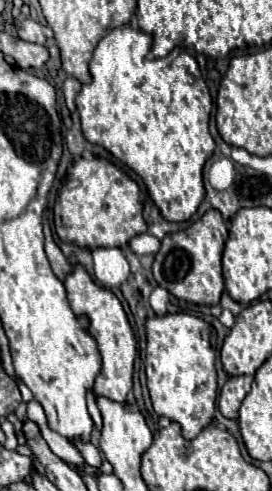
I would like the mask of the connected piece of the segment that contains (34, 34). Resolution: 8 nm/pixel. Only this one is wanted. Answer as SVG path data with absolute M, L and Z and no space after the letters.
M26 18L22 20L18 26L18 36L26 42L34 42L34 44L44 44L46 42L46 36L42 32L42 26L38 22L34 22L32 18Z

